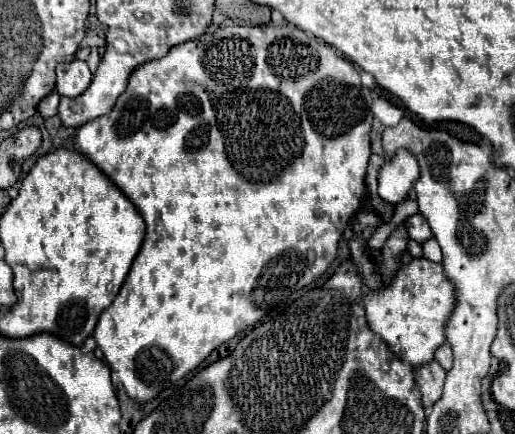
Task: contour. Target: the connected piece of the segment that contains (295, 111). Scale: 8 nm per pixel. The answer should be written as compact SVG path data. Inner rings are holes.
M233 26L225 30L225 38L203 34L201 38L175 46L163 60L153 60L139 66L131 74L127 90L117 98L111 112L87 122L77 130L75 148L93 160L119 186L119 190L137 206L147 224L143 246L123 282L123 290L99 316L93 332L97 348L103 352L105 362L117 372L129 398L141 404L153 400L163 388L197 368L219 344L231 340L237 332L253 328L275 306L291 298L291 294L311 286L325 274L335 260L337 244L349 220L361 208L367 192L365 174L371 156L371 120L371 92L361 84L359 70L323 40L317 40L295 26ZM139 356L149 356L145 374L139 372Z

